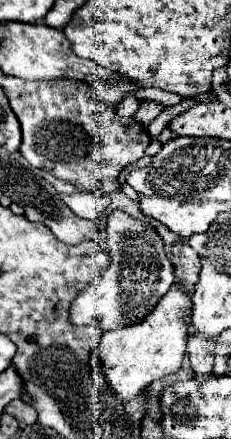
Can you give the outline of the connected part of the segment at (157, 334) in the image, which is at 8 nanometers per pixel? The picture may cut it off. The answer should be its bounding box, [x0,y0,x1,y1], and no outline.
[93,285,191,401]

